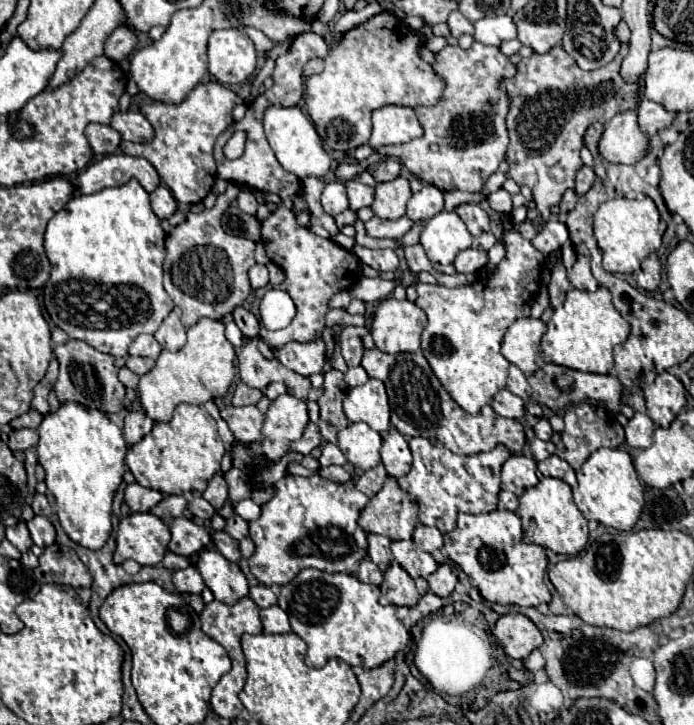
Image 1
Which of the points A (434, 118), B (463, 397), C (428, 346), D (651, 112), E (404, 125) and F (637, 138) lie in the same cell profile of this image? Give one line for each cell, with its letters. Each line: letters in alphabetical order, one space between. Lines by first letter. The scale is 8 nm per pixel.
A
B C
D
E
F

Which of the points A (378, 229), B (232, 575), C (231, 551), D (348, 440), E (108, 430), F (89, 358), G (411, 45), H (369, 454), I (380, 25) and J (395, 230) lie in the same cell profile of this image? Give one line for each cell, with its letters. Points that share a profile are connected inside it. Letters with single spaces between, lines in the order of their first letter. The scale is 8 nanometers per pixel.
A J
B
C
D H
E
F
G I

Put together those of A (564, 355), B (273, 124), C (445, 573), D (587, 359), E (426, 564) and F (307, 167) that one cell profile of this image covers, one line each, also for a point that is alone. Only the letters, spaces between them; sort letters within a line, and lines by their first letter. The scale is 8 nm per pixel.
A D
B F
C
E

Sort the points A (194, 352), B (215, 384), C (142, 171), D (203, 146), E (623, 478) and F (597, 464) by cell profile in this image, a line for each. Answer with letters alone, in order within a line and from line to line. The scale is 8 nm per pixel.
A B
C
D
E F

